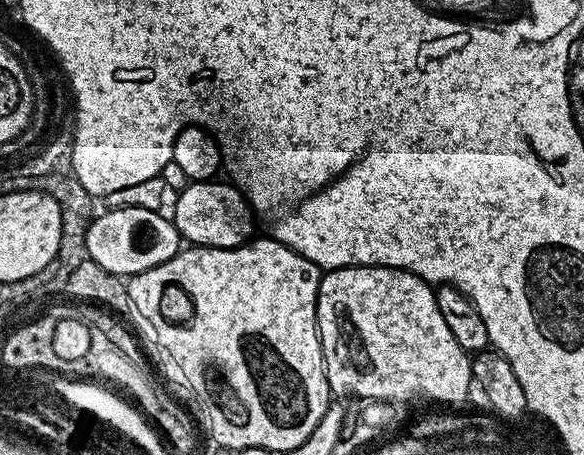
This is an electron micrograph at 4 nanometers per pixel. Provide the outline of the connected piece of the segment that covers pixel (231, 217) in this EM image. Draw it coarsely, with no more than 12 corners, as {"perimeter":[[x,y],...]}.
{"perimeter":[[189,181],[171,220],[190,246],[237,249],[255,214],[236,184]]}

